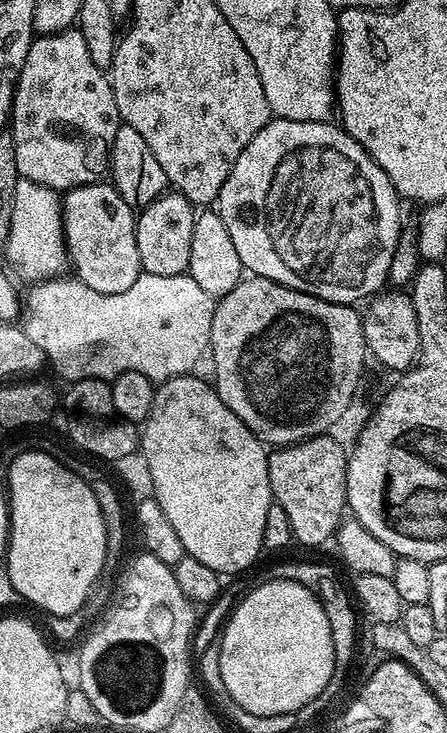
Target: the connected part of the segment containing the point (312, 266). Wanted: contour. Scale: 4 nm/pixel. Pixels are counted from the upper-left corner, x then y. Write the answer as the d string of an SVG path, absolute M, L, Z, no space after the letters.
M279 118L269 120L262 130L258 130L258 134L254 134L254 138L250 138L246 150L238 154L238 162L234 162L234 170L230 170L230 174L226 174L226 182L222 182L222 190L215 207L220 213L222 223L226 226L226 231L229 232L234 246L238 249L238 258L242 258L245 269L251 275L261 276L270 282L278 282L287 288L317 296L326 302L350 305L355 305L356 300L367 301L388 284L390 258L394 254L394 246L398 242L402 227L402 221L400 221L402 201L397 196L390 178L382 170L382 166L378 166L378 162L370 158L366 149L358 142L354 142L354 138L350 138L350 134L335 123L322 120L294 122Z

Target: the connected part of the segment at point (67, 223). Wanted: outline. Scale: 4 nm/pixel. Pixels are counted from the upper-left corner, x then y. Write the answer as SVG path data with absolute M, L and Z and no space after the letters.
M97 182L69 188L62 196L64 209L64 245L68 248L68 259L74 276L103 294L119 294L130 288L141 274L136 237L137 213L118 194L111 182Z

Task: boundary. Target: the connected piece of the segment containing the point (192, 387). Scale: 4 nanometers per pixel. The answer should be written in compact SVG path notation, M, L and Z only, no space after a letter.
M196 374L161 383L156 389L154 406L142 424L142 453L150 466L153 497L173 524L185 553L221 574L246 571L262 553L266 513L274 503L268 473L269 449L218 398L215 387L209 381L207 384L199 380Z

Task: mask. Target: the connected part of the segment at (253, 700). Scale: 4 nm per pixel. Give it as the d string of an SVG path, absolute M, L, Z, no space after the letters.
M271 578L265 580L265 584L260 584L253 592L246 593L244 601L233 610L232 617L229 618L228 625L225 626L224 633L220 636L218 655L222 682L226 682L226 690L230 694L230 698L234 698L234 702L238 702L238 706L242 706L242 710L250 710L250 714L277 716L278 714L286 714L304 708L312 700L318 698L331 682L336 669L336 659L334 658L334 642L330 634L330 622L326 622L326 610L322 610L316 595L310 590L306 590L306 586L302 586L293 580L273 580Z

